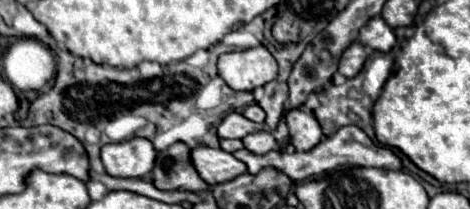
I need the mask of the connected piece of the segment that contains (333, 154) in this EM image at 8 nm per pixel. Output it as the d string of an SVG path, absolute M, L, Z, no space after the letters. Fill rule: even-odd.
M345 126L341 130L337 130L335 134L331 136L323 136L321 142L311 148L311 150L305 150L305 152L293 152L293 154L287 154L287 152L277 152L277 150L271 150L263 156L257 156L249 150L237 150L233 152L233 156L237 160L241 160L247 170L251 174L259 174L263 168L275 168L277 172L283 172L285 176L289 176L293 182L303 182L307 178L313 178L313 176L319 176L319 174L325 174L329 170L335 170L337 166L343 166L343 164L351 164L351 166L373 166L373 168L391 168L391 170L401 170L401 160L389 150L389 148L383 148L383 146L375 146L371 142L371 138L359 128L359 126Z

